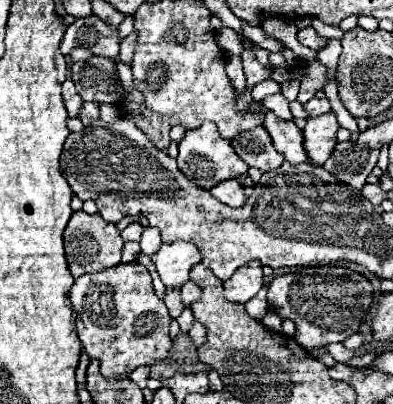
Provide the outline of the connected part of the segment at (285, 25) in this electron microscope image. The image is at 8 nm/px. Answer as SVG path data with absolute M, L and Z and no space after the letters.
M267 17L267 23L261 23L261 29L265 31L267 37L273 37L273 39L285 43L299 59L305 59L305 61L315 59L315 51L299 43L297 27L291 17Z

